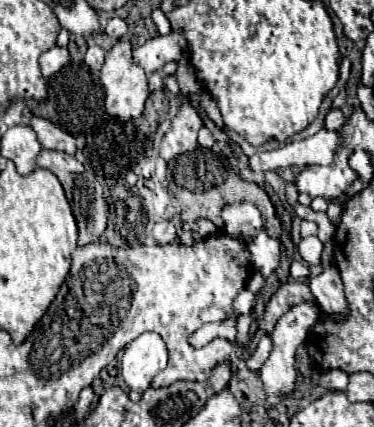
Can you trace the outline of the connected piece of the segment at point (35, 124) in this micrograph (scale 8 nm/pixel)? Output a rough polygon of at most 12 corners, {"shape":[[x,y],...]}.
{"shape":[[31,115],[43,149],[75,153],[75,137]]}

